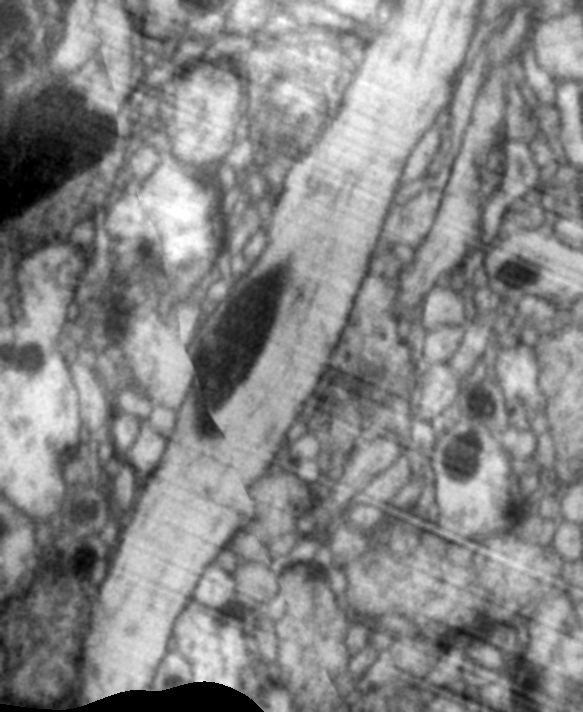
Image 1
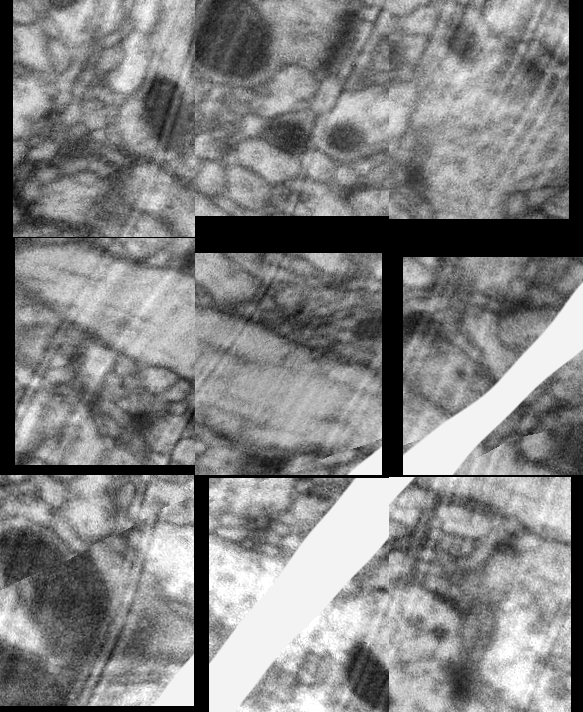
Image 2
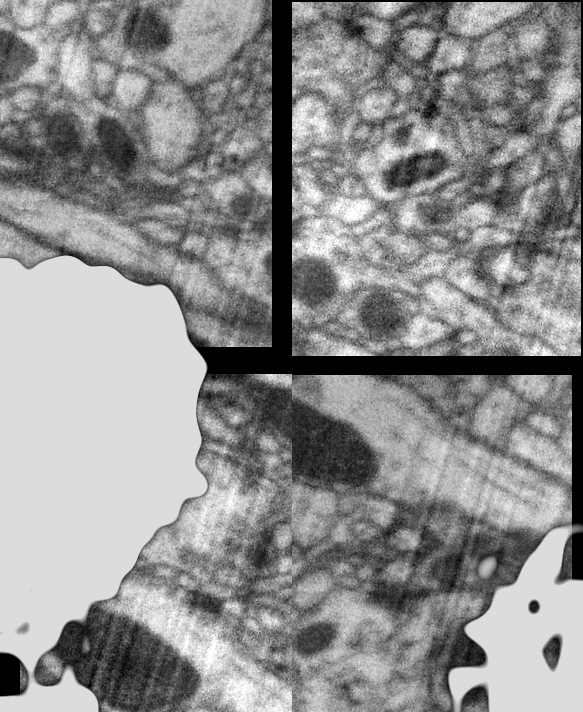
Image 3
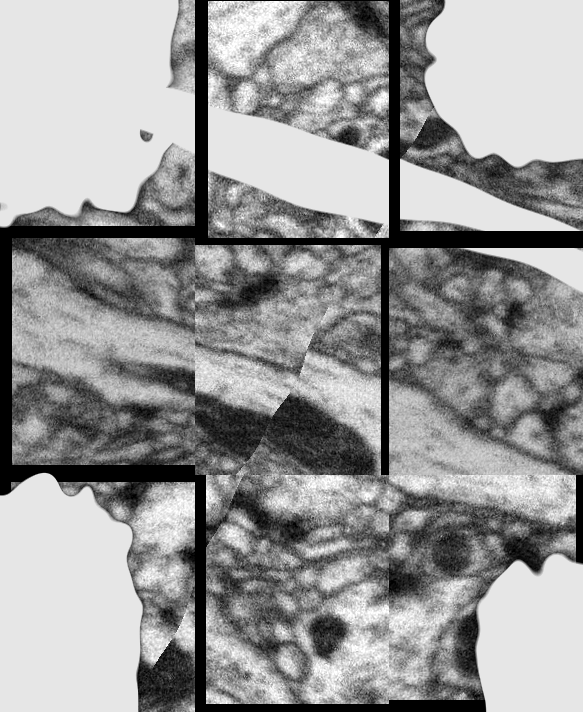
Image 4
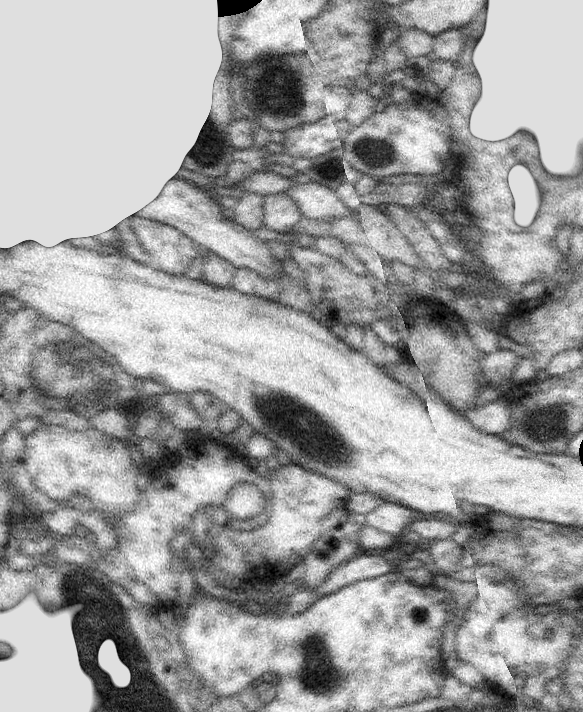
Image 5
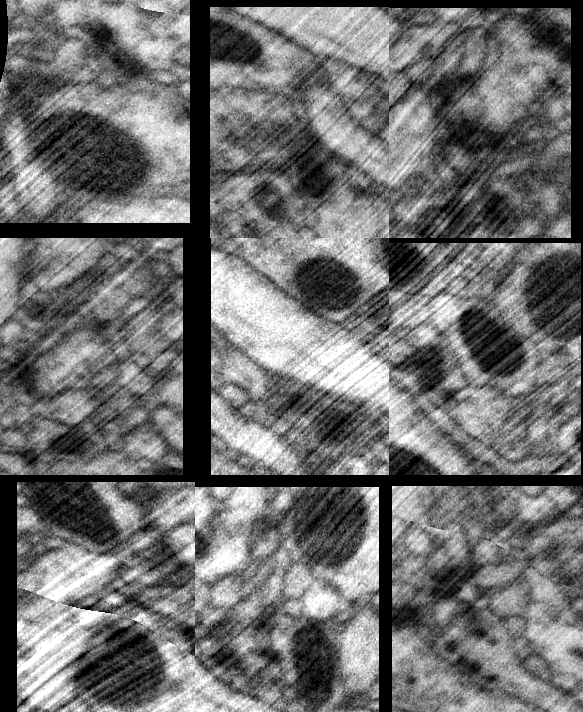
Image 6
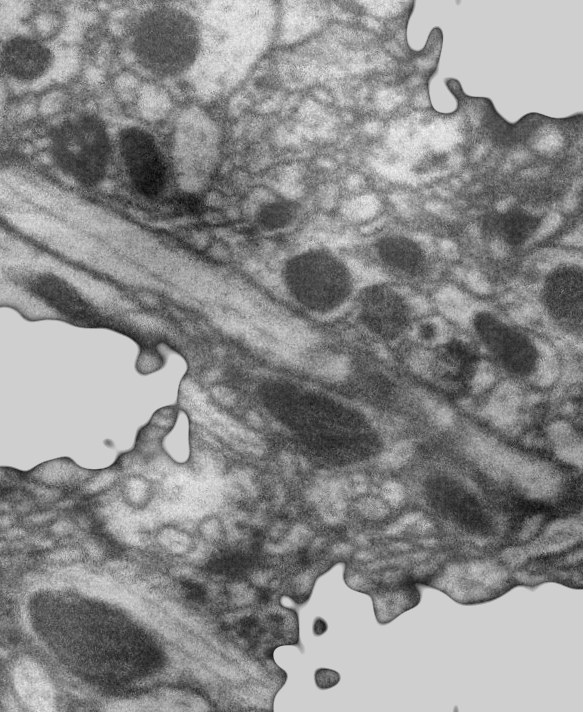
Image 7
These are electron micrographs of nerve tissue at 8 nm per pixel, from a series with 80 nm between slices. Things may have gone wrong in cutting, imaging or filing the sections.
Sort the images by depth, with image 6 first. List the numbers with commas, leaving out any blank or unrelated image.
6, 7, 3, 4, 1, 5, 2

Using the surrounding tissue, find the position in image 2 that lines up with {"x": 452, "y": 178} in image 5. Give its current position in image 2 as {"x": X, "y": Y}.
{"x": 415, "y": 157}

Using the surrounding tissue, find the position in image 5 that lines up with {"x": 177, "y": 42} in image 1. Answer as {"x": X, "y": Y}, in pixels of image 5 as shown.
{"x": 8, "y": 506}

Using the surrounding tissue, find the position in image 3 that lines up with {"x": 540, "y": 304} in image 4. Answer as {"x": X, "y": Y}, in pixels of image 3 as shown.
{"x": 535, "y": 291}

